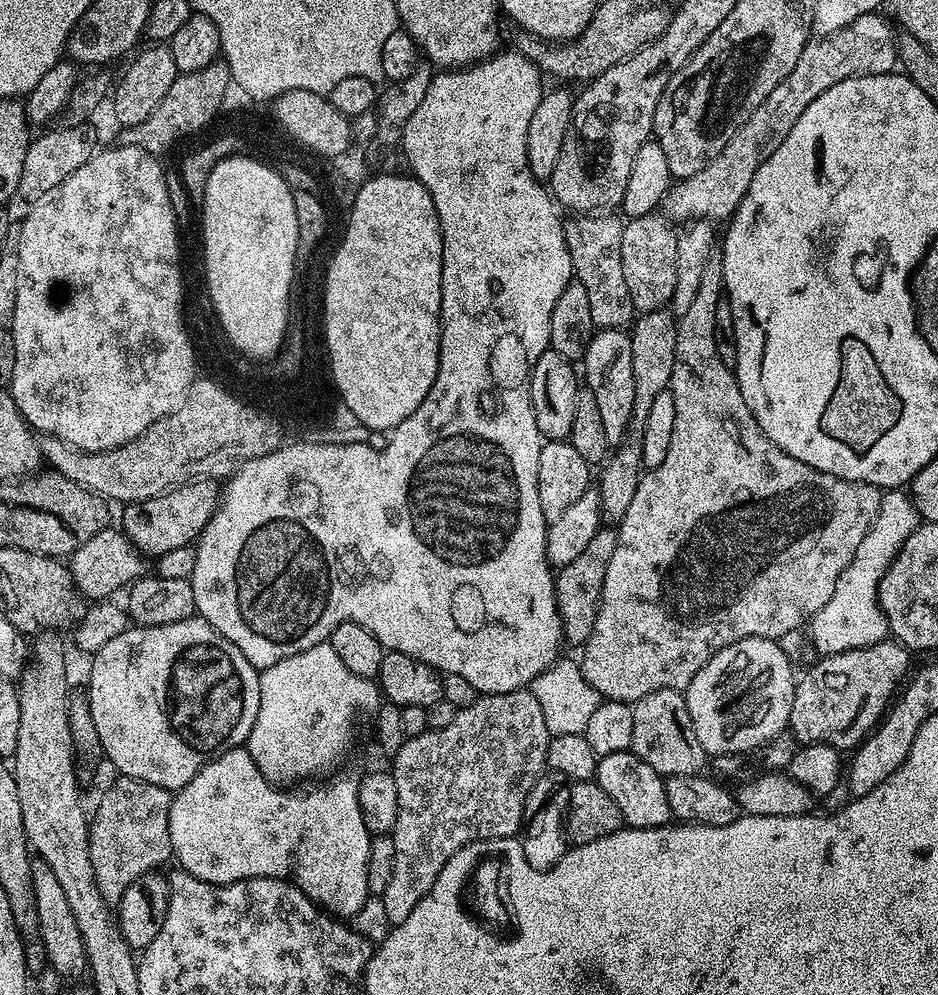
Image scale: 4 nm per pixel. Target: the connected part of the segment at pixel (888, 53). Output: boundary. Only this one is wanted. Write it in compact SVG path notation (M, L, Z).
M879 11L868 12L859 16L850 26L838 30L829 36L809 39L802 50L802 58L798 58L798 66L770 90L770 95L746 122L726 142L722 154L710 162L710 166L702 166L698 174L685 180L676 180L664 195L662 212L669 221L710 220L724 222L736 211L742 202L746 190L750 190L750 181L758 170L778 150L782 138L794 128L794 122L802 116L802 110L818 98L818 94L826 94L830 86L855 76L887 76L897 67L896 37L894 28L880 17Z

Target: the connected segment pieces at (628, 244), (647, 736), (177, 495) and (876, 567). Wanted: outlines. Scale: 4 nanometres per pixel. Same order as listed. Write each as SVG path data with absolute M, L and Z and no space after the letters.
M663 215L634 216L622 230L622 278L630 290L630 302L637 313L653 312L671 305L678 274L677 229Z
M675 688L654 690L646 698L632 705L634 714L634 738L630 751L642 762L654 766L662 777L694 776L705 771L706 753L698 734L694 734L694 722L690 722L690 710L684 701L684 692Z
M194 480L190 484L171 488L160 496L127 505L123 509L122 531L136 547L136 551L145 557L158 558L170 550L178 550L178 546L186 546L200 539L206 522L212 517L212 509L216 507L221 491L221 485L217 481Z
M888 490L881 495L878 514L870 530L866 530L866 538L858 542L854 558L850 558L846 570L842 570L838 586L834 586L834 594L830 594L830 602L826 602L826 606L822 606L822 610L811 618L810 643L817 653L829 656L846 650L858 650L889 635L888 619L880 606L880 583L893 558L902 550L906 538L910 538L921 523L920 512L907 491Z

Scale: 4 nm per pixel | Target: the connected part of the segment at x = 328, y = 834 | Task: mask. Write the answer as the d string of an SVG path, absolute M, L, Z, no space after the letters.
M247 747L232 748L221 756L215 756L206 766L202 766L202 770L198 770L198 774L194 774L194 778L190 778L190 782L186 782L186 786L179 788L173 795L170 806L170 842L175 863L180 863L177 865L194 878L205 880L211 884L233 884L239 880L249 880L250 878L286 880L304 891L313 904L333 917L353 918L362 909L370 895L368 891L368 859L370 858L370 842L373 838L372 833L366 830L366 822L362 822L362 810L358 806L359 785L360 781L355 775L353 777L336 776L333 780L318 785L317 788L306 789L304 793L296 792L300 790L285 790L283 787L270 783L264 777L262 770L258 770L254 758L248 753Z

